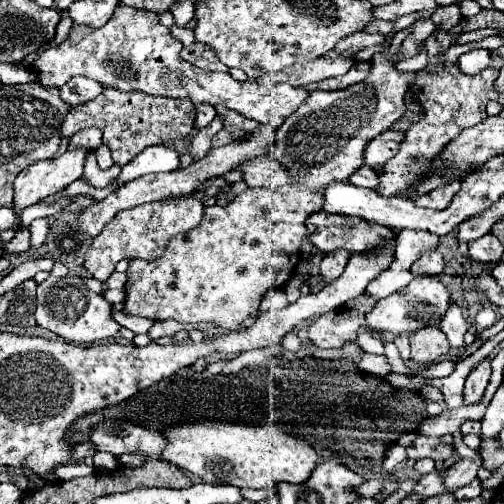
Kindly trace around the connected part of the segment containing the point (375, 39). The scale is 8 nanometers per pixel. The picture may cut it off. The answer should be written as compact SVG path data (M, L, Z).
M354 33L354 35L346 37L346 39L342 39L336 45L336 49L346 51L350 47L374 47L374 45L382 45L384 41L386 41L386 37L380 35L380 33Z

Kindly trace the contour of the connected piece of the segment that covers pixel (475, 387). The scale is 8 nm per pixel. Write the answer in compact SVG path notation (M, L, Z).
M484 359L466 379L464 387L464 405L476 405L484 397L484 391L490 381L490 361Z

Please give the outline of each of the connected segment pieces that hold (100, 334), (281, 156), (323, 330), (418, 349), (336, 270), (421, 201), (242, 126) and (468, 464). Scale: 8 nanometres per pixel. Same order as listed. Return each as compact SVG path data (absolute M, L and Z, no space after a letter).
M48 277L44 283L36 289L36 323L56 335L60 335L66 341L72 343L98 343L104 339L114 337L120 331L120 325L110 315L108 301L92 293L82 279L78 277Z
M376 53L370 61L372 69L370 69L370 75L360 81L360 83L354 83L346 89L338 89L338 91L312 91L310 97L308 97L308 103L304 103L304 107L300 107L296 111L296 115L290 115L284 125L276 131L276 145L274 145L274 159L278 163L284 165L286 171L292 171L292 175L296 175L296 183L288 185L288 187L280 187L280 189L270 189L270 187L254 187L254 189L246 189L244 193L240 193L238 197L234 197L228 205L220 207L220 205L212 205L212 207L206 207L204 211L204 219L200 223L200 227L188 231L188 233L180 233L176 237L172 237L168 241L168 247L164 249L164 255L154 259L154 261L142 261L142 259L132 259L130 261L130 267L128 267L128 283L126 283L126 301L124 301L124 313L126 315L136 315L136 317L146 317L146 319L176 319L180 323L186 323L186 325L194 325L194 323L214 323L216 327L224 327L224 329L238 329L240 323L246 319L246 317L252 317L258 313L258 307L260 307L260 301L264 299L264 295L272 289L272 287L282 287L296 271L296 265L300 263L300 243L302 239L308 237L308 231L306 231L306 223L304 219L308 219L308 215L312 215L312 211L320 211L322 209L322 195L316 191L318 187L324 187L328 183L336 183L336 181L348 181L350 175L354 171L358 171L362 165L364 165L364 151L366 151L366 145L380 133L388 131L392 127L392 123L396 119L402 117L402 113L406 111L404 107L404 95L408 91L408 87L412 85L412 79L416 79L416 73L400 73L396 71L392 65L394 61L392 59L386 59L382 53Z
M360 295L348 301L344 307L318 317L308 325L310 341L320 349L342 349L346 343L356 343L358 331L366 329L374 339L380 339L384 343L384 333L374 331L366 325L366 313L374 309L376 301L376 297Z
M424 327L424 331L416 331L416 335L410 337L410 345L412 361L420 367L436 363L450 351L448 339L444 339L444 333L438 327Z
M336 251L336 255L324 255L320 261L320 277L324 283L334 283L340 275L342 269L346 267L350 255L344 255L344 251Z
M452 181L452 183L446 183L446 185L440 185L436 189L432 189L430 193L422 195L416 199L416 205L418 207L426 207L426 209L446 209L452 201L452 197L456 195L456 191L460 191L460 181Z
M222 109L220 117L224 119L224 127L220 133L216 133L216 137L212 139L212 147L222 147L222 145L228 145L230 141L236 141L236 139L244 139L246 135L250 135L258 123L236 113L236 111L228 111L228 109Z
M458 459L450 469L444 473L444 485L446 493L456 491L458 487L464 487L476 479L476 471L482 465L482 459Z

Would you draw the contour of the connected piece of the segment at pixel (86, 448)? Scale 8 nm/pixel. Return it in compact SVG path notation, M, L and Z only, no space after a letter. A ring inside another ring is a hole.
M90 441L77 443L74 446L73 458L75 460L84 459L87 456L94 456L96 452Z

